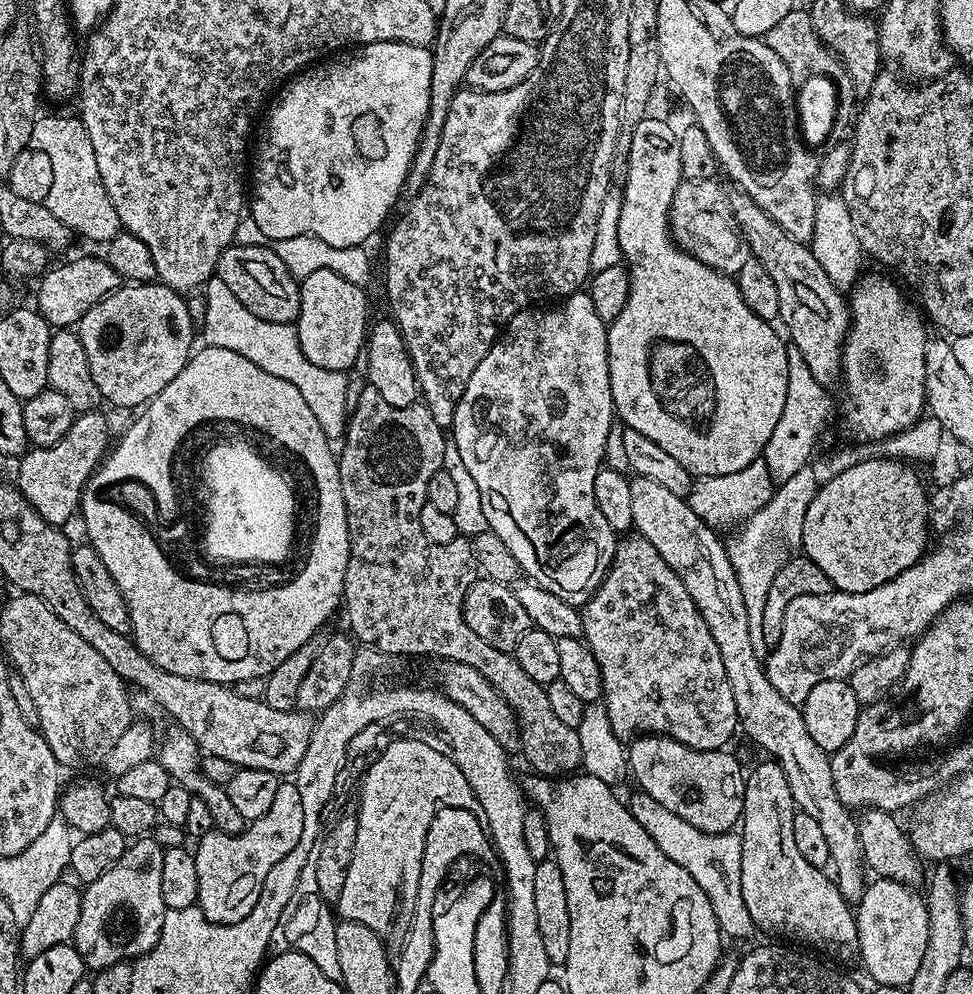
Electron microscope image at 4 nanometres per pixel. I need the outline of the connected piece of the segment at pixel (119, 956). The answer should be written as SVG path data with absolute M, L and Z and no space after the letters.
M151 835L133 839L128 849L82 892L82 914L74 943L85 969L99 970L125 962L135 962L158 942L162 934L162 918L166 911L162 902L162 858L164 847Z

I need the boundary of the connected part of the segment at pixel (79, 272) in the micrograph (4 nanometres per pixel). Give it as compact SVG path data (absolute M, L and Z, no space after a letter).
M99 255L80 256L69 264L49 267L39 277L40 285L36 288L35 307L46 318L46 322L56 330L68 330L79 325L82 314L90 310L90 306L98 306L102 298L122 287L118 270L110 266Z

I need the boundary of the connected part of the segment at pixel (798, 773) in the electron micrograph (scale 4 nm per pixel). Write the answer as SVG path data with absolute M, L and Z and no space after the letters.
M633 475L629 484L633 529L646 538L646 542L650 542L650 546L662 554L666 566L670 566L670 570L682 578L682 586L686 586L706 626L710 626L710 634L718 645L718 654L722 654L722 666L726 666L726 678L730 682L730 694L734 694L739 727L757 749L760 747L768 752L764 754L786 770L786 780L790 782L790 792L794 794L797 809L817 819L826 837L830 868L842 898L847 904L859 905L859 900L861 903L866 896L866 867L857 817L838 798L829 753L824 752L814 738L810 738L803 711L797 705L786 702L786 698L782 698L782 694L770 686L765 665L750 642L746 605L734 566L727 556L725 541L716 537L719 536L717 529L694 514L685 497L670 494L670 490L665 490L650 478Z

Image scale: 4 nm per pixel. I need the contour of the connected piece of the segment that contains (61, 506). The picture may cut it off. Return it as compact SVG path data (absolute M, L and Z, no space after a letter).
M100 410L79 413L75 422L70 426L70 430L66 430L62 442L54 442L54 446L46 446L45 448L29 447L28 451L19 457L17 464L20 465L16 468L14 483L26 498L26 502L30 502L30 506L34 506L34 510L38 510L38 514L42 514L42 518L46 518L46 522L64 526L64 523L71 516L77 515L84 486L101 461L105 459L110 448L110 440L108 444L108 420L102 413L103 411Z

